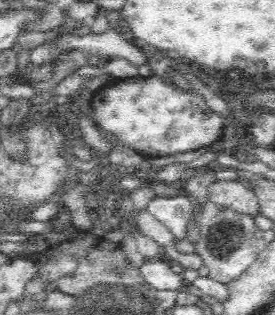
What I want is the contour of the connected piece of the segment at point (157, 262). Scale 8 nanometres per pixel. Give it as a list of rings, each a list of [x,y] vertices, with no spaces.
[[[155,258],[144,262],[139,269],[145,284],[156,292],[185,289],[186,283],[183,275],[173,273],[170,264],[162,259]]]

